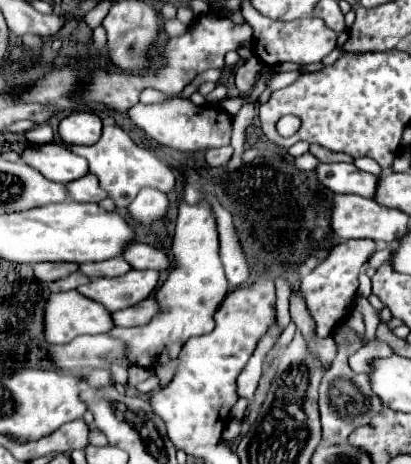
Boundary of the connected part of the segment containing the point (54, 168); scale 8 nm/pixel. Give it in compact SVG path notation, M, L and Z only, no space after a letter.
M63 143L31 145L21 153L21 161L59 183L69 183L89 173L87 161L69 151Z

